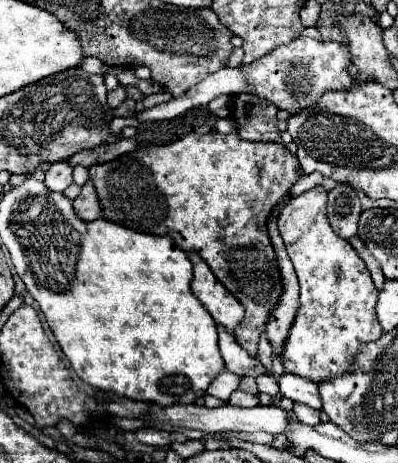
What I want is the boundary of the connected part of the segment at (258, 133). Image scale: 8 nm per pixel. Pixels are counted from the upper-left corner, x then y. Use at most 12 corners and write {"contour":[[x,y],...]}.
{"contour":[[233,95],[231,115],[245,141],[283,143],[277,107]]}

